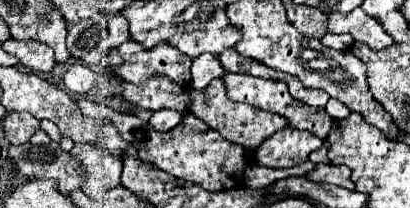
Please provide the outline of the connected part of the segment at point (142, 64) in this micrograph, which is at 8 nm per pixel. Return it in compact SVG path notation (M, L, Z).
M129 39L111 51L123 55L121 67L111 67L111 71L123 81L141 83L151 75L167 75L177 85L191 83L191 57L183 55L169 43L159 43L159 47L147 51Z

